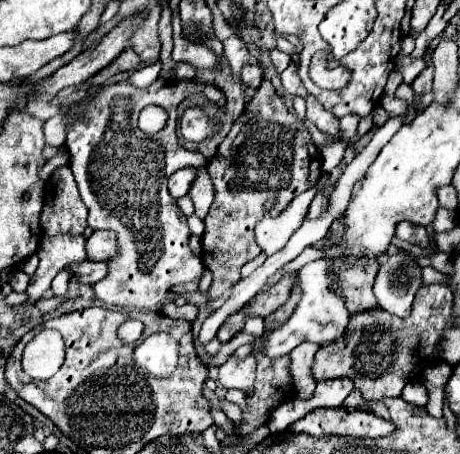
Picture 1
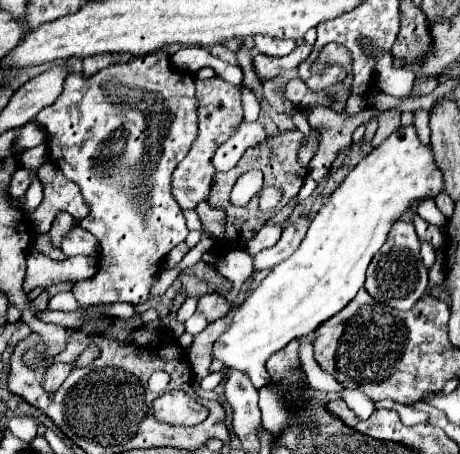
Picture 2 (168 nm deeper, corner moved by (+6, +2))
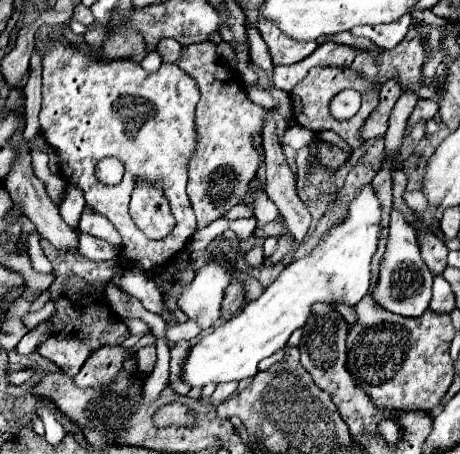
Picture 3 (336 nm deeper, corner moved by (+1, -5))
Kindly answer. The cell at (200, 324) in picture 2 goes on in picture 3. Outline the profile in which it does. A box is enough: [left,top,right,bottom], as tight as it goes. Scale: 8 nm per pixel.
[168,320,202,342]

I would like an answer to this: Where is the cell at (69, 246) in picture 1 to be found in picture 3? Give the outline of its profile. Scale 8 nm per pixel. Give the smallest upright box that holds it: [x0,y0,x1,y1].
[60,186,84,228]

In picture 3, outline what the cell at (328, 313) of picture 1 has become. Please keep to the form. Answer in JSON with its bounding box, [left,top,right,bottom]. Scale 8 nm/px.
[184,184,382,386]

